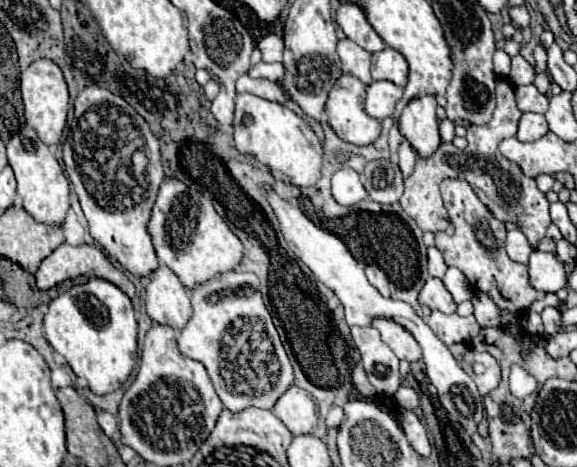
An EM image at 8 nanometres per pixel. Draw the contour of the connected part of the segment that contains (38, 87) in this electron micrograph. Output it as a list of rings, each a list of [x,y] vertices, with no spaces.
[[[47,58],[35,60],[29,68],[21,72],[19,84],[21,84],[27,122],[37,130],[39,138],[47,146],[59,144],[65,122],[67,122],[67,112],[69,112],[69,90],[67,90],[67,82],[61,68],[53,60],[47,60]]]

